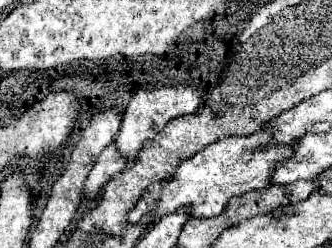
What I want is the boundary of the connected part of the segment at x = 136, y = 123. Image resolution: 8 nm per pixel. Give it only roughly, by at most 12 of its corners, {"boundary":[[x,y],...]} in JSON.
{"boundary":[[191,84],[139,90],[117,136],[133,160],[143,142],[193,114],[203,90]]}

